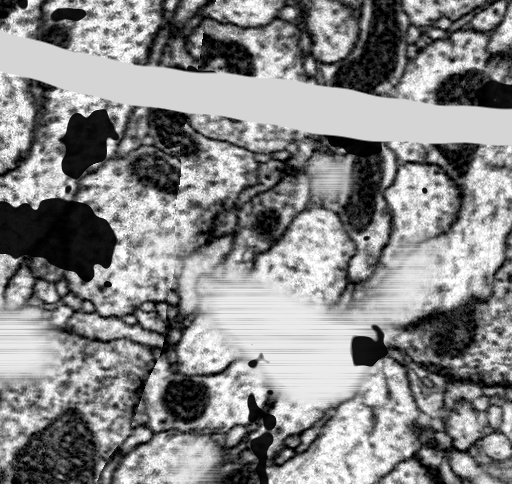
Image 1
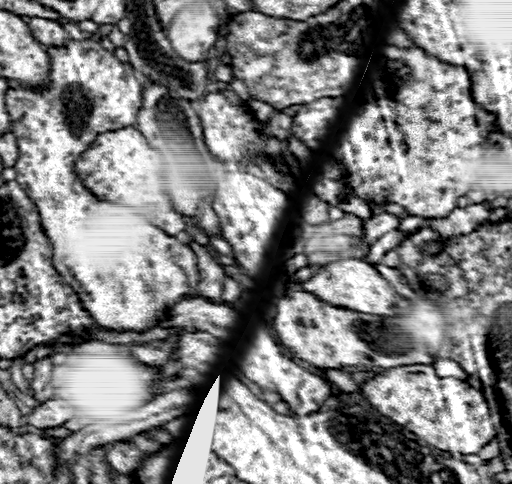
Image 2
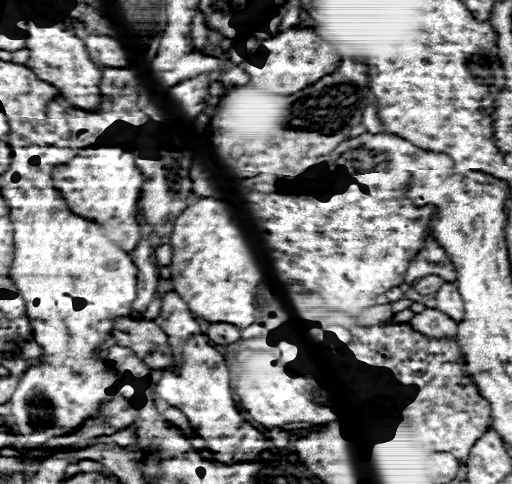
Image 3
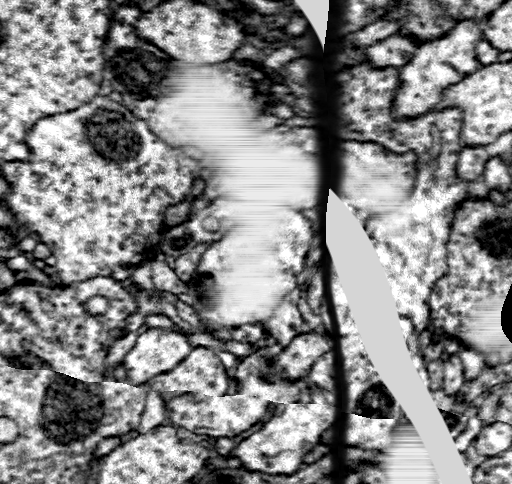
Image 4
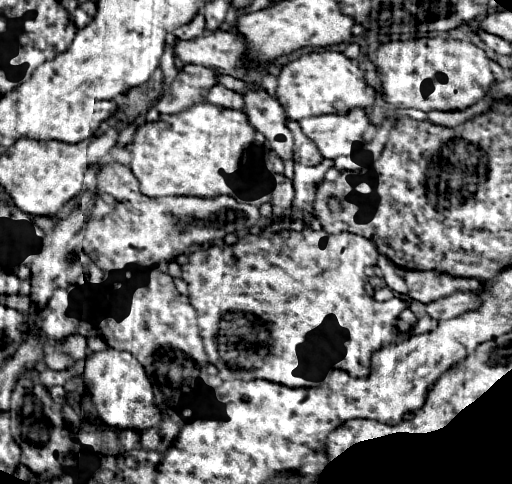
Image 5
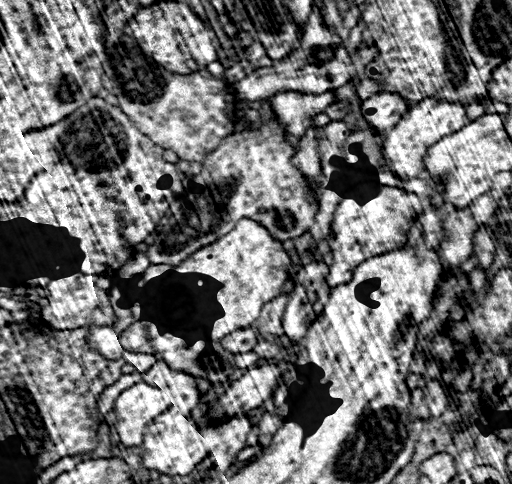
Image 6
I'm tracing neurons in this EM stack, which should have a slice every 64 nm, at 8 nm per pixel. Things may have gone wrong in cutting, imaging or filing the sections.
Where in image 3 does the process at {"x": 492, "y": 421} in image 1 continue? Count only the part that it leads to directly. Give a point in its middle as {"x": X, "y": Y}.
{"x": 4, "y": 387}

